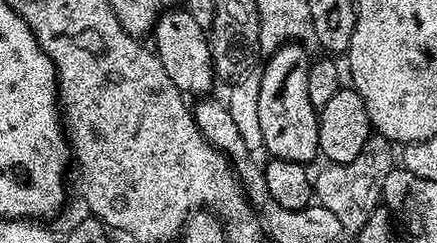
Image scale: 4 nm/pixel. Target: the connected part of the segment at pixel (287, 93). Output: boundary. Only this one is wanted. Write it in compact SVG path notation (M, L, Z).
M301 43L282 45L266 60L269 61L266 65L264 62L261 69L257 110L259 111L259 128L263 131L264 152L269 152L270 158L278 157L308 166L309 161L318 160L319 157L319 127L317 126L319 111L307 96L307 71L309 70L311 54L305 48L306 46Z

